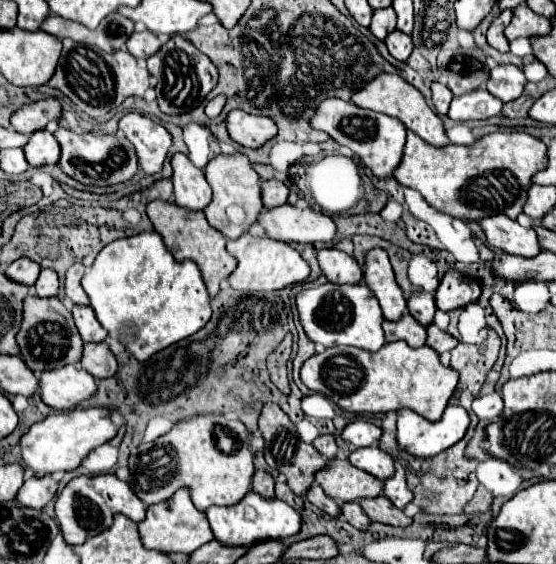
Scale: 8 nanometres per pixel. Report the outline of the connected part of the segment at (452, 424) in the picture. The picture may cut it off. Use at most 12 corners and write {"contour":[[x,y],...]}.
{"contour":[[449,404],[437,422],[397,410],[397,444],[431,458],[459,442],[469,426]]}

